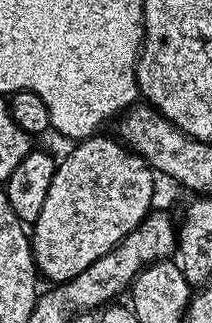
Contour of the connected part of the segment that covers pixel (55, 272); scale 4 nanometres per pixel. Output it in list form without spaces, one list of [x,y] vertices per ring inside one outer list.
[[[95,135],[77,142],[74,150],[58,161],[58,170],[56,175],[52,175],[48,196],[40,210],[40,219],[32,222],[30,246],[34,249],[34,264],[39,274],[45,280],[47,277],[50,283],[70,281],[80,275],[80,271],[92,267],[96,259],[108,255],[108,251],[115,249],[122,238],[127,237],[152,212],[153,205],[150,204],[154,201],[156,180],[154,170],[143,157],[126,148],[121,140],[102,136]]]

